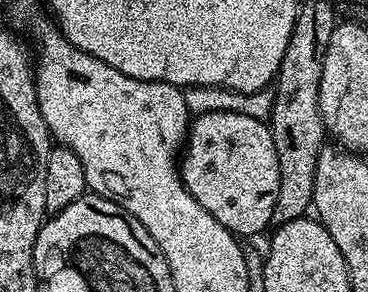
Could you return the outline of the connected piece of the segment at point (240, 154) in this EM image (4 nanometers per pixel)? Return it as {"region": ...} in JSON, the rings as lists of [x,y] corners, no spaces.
{"region":[[[216,111],[200,113],[191,120],[186,146],[178,159],[180,180],[186,189],[225,229],[237,237],[260,235],[264,226],[272,223],[274,205],[278,201],[278,153],[274,149],[272,128],[263,119],[255,119],[237,111]]]}

